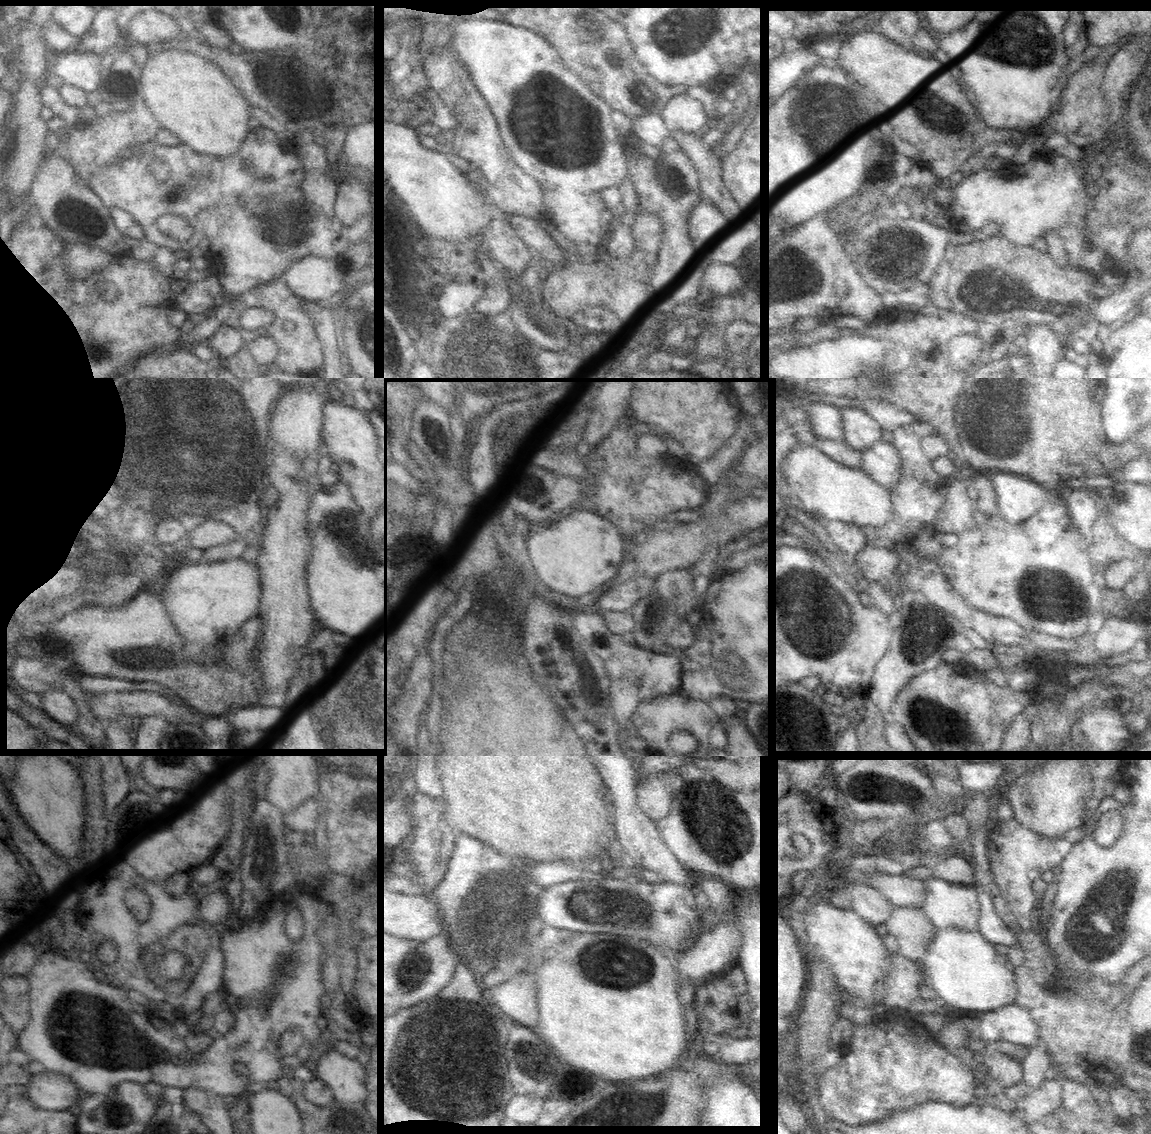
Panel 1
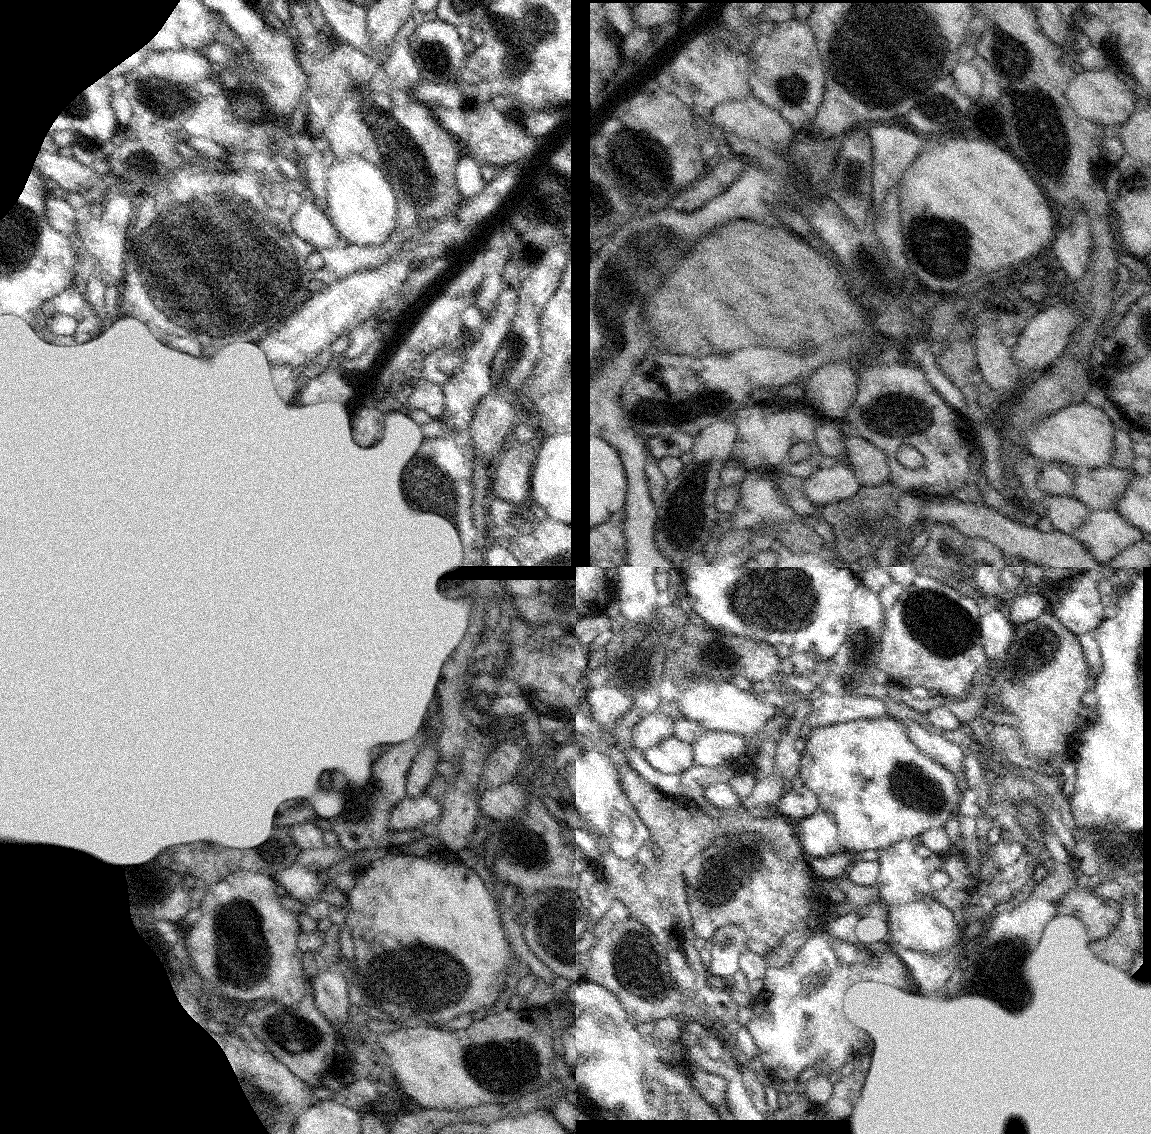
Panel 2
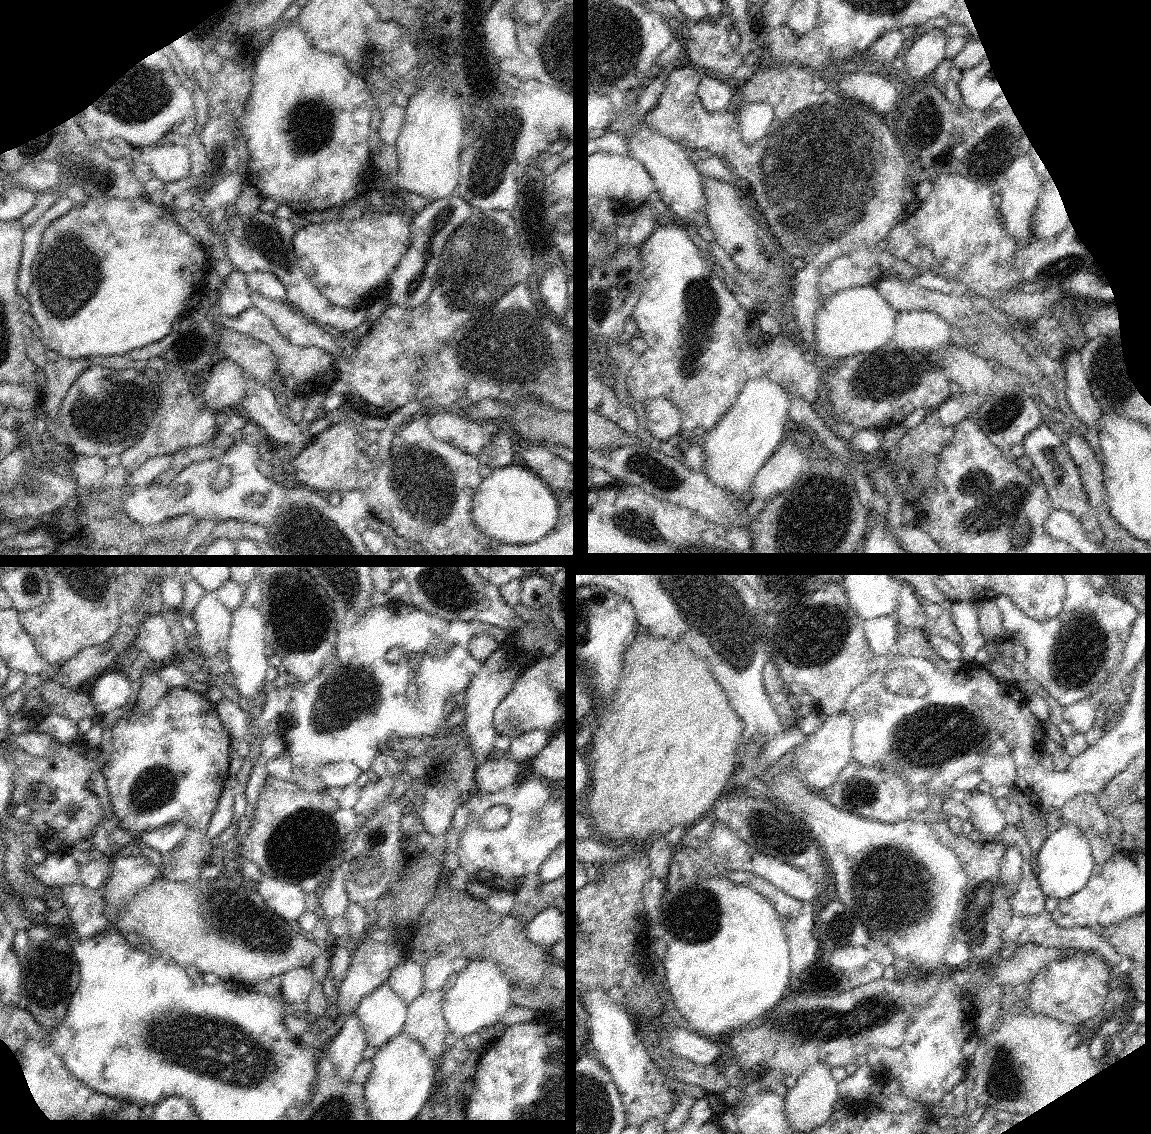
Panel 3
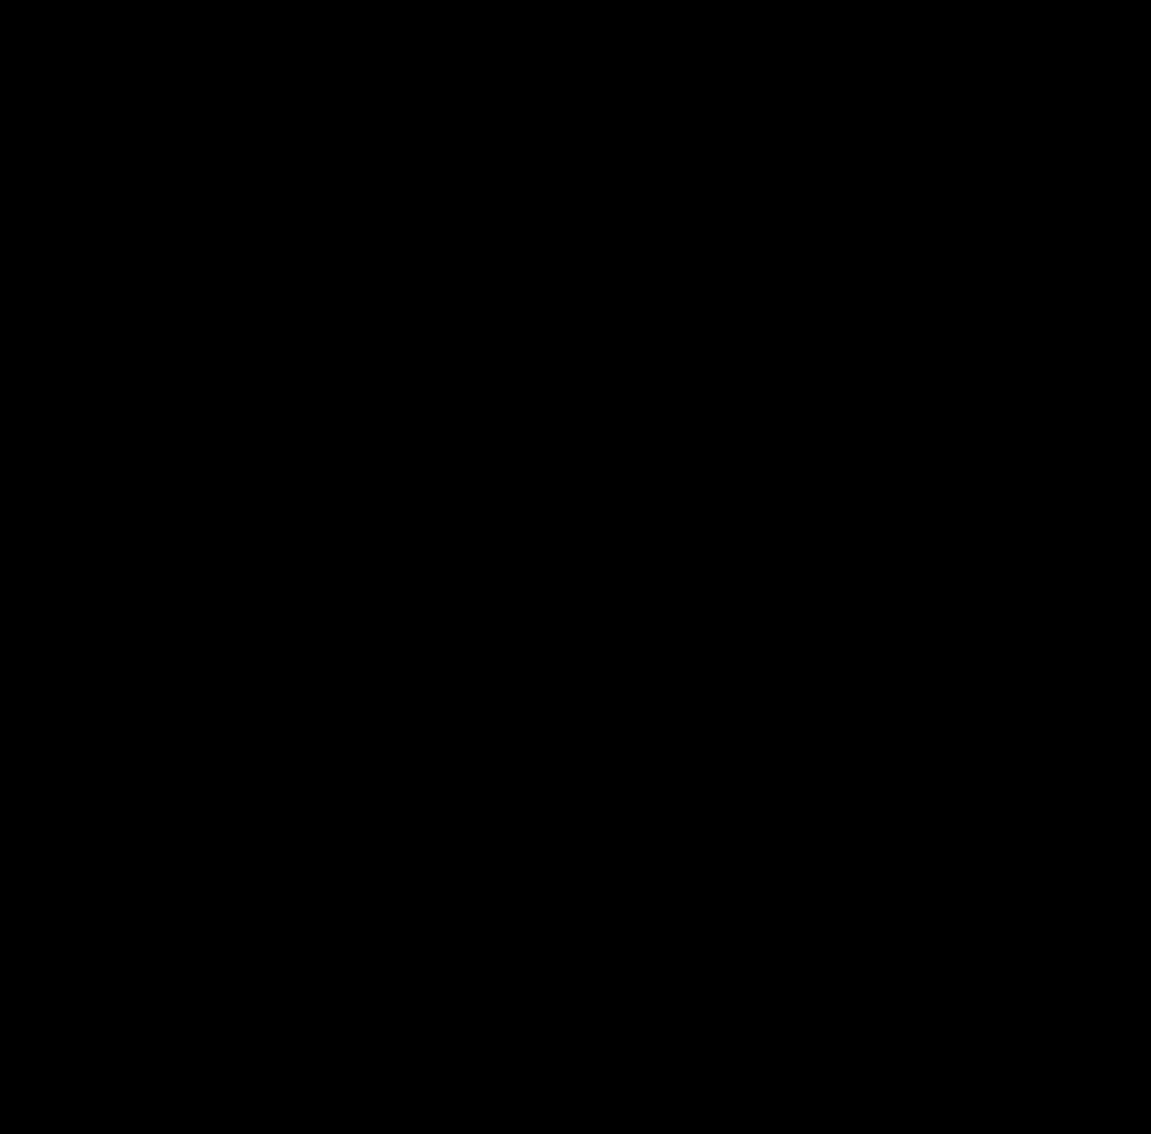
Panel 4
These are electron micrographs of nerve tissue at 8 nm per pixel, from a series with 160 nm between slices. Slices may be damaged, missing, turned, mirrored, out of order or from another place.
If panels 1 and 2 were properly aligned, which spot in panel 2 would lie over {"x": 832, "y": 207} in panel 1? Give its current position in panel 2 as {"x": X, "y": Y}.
{"x": 499, "y": 922}

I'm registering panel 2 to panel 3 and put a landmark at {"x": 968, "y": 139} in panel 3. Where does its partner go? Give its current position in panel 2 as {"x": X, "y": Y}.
{"x": 151, "y": 126}

